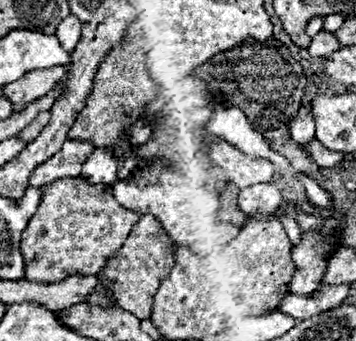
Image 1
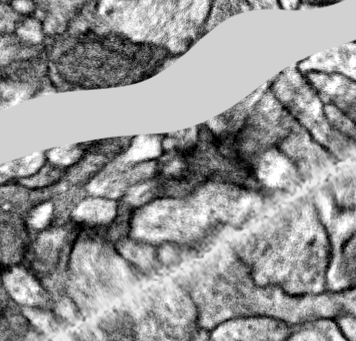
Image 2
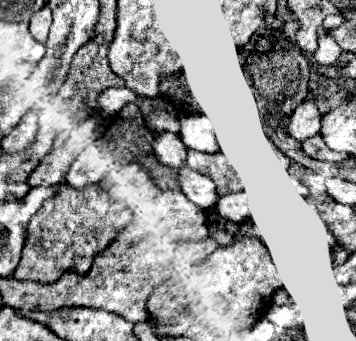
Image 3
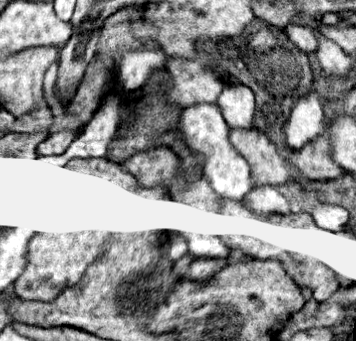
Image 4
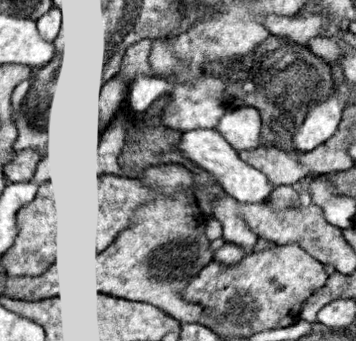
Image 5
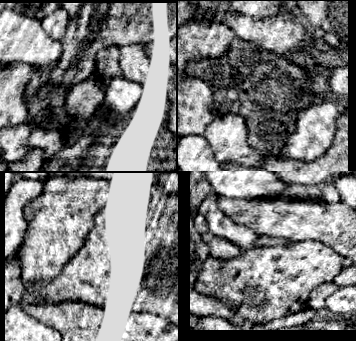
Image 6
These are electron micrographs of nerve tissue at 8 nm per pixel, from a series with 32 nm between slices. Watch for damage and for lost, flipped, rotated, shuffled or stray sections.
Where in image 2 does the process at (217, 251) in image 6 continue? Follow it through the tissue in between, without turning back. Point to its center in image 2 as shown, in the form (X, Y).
(142, 257)

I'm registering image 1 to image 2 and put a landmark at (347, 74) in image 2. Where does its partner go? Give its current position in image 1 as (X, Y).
(23, 71)

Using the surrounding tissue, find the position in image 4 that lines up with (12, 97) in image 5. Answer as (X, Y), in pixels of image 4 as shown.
(44, 83)

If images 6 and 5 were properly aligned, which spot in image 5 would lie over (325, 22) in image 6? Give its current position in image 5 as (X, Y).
(351, 11)

